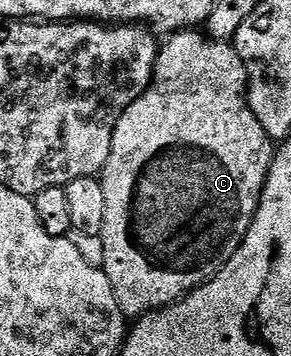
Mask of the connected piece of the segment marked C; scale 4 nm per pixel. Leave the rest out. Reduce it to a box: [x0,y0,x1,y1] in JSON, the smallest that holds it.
[99,28,275,320]

